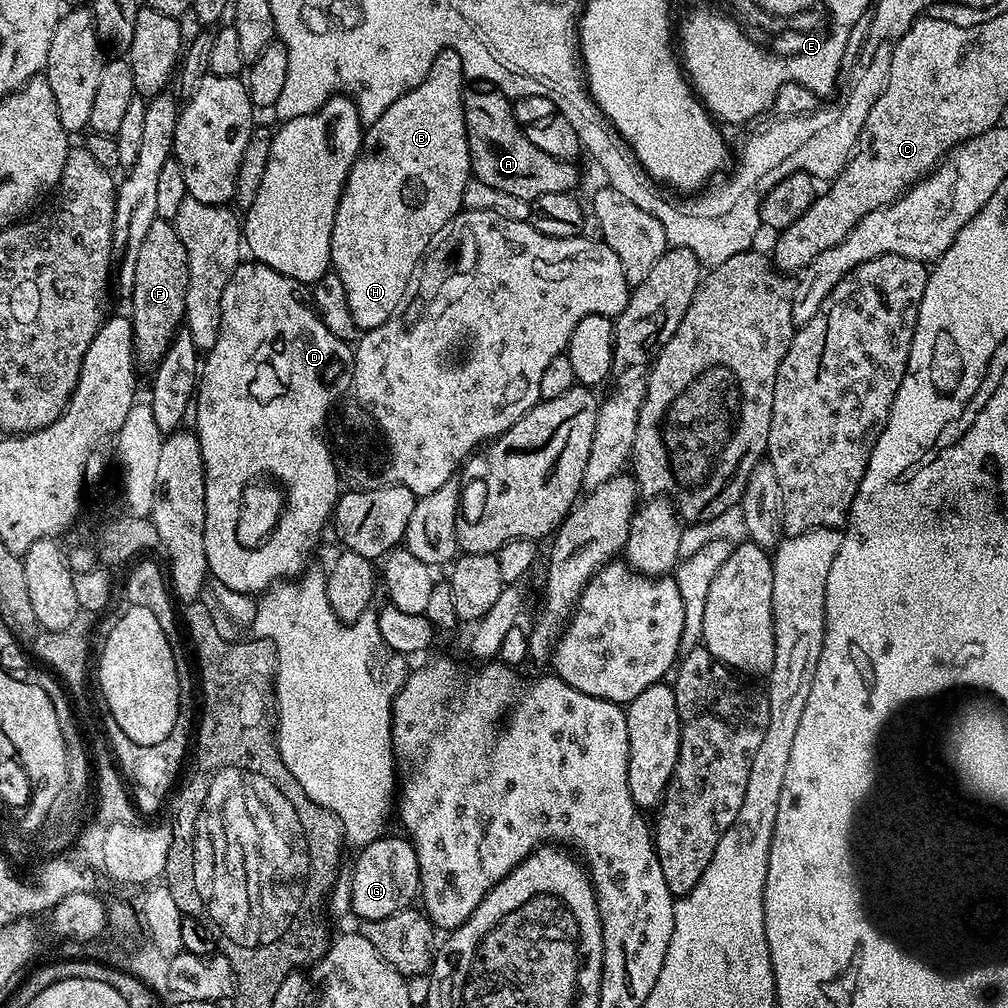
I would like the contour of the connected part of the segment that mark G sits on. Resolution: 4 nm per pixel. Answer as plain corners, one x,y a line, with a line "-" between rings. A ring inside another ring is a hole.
381,834
377,840
371,840
369,844
364,845
363,848
359,849
359,851
355,853
356,861
352,864
352,876
350,875
350,883
352,886
352,906
350,912
351,915
356,915
357,919
377,921
380,918
389,917
390,914
398,914
398,910
406,910
407,908
413,907
414,901
417,899
420,891
420,871
418,870
418,858
416,857
416,851
414,850
411,840
405,838
403,835
400,835
401,837
388,835
389,834

